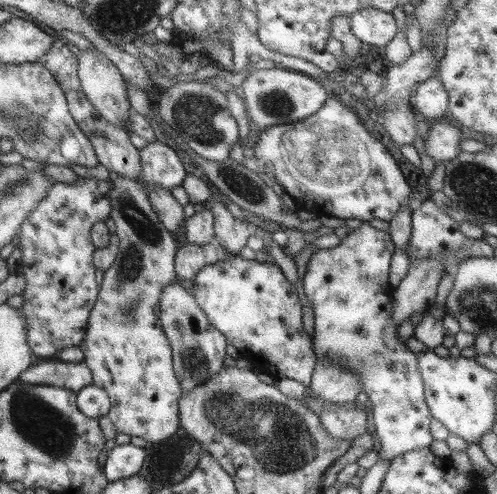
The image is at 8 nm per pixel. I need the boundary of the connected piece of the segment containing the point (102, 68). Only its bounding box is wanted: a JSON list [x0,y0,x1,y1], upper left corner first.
[77,49,132,129]

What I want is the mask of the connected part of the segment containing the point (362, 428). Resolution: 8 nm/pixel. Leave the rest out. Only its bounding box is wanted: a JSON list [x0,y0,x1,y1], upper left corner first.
[319,407,369,441]

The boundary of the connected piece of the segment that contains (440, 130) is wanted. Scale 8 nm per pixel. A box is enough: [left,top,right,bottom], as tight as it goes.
[425,121,463,164]

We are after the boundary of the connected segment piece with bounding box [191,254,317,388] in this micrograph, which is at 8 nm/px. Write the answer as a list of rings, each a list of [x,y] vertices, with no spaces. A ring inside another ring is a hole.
[[[231,255],[228,260],[223,260],[222,262],[217,262],[216,264],[209,264],[204,266],[200,272],[194,275],[191,280],[194,287],[192,287],[191,293],[197,300],[198,306],[207,314],[209,322],[212,323],[227,339],[232,346],[235,346],[239,351],[239,356],[247,359],[257,369],[263,369],[272,372],[272,374],[277,374],[279,378],[292,378],[292,380],[297,380],[301,382],[308,388],[311,383],[311,378],[315,369],[315,364],[317,363],[317,358],[315,352],[313,351],[313,342],[311,335],[304,329],[302,325],[302,305],[300,304],[300,299],[298,298],[298,293],[296,293],[296,287],[294,284],[290,284],[286,280],[284,273],[280,270],[277,264],[260,263],[259,261],[247,260],[240,255]]]

